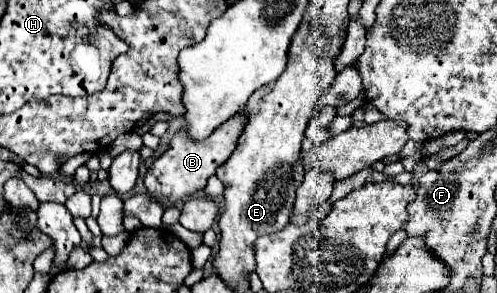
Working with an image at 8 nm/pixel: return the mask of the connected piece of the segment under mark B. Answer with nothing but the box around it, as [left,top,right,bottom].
[144,111,246,205]

